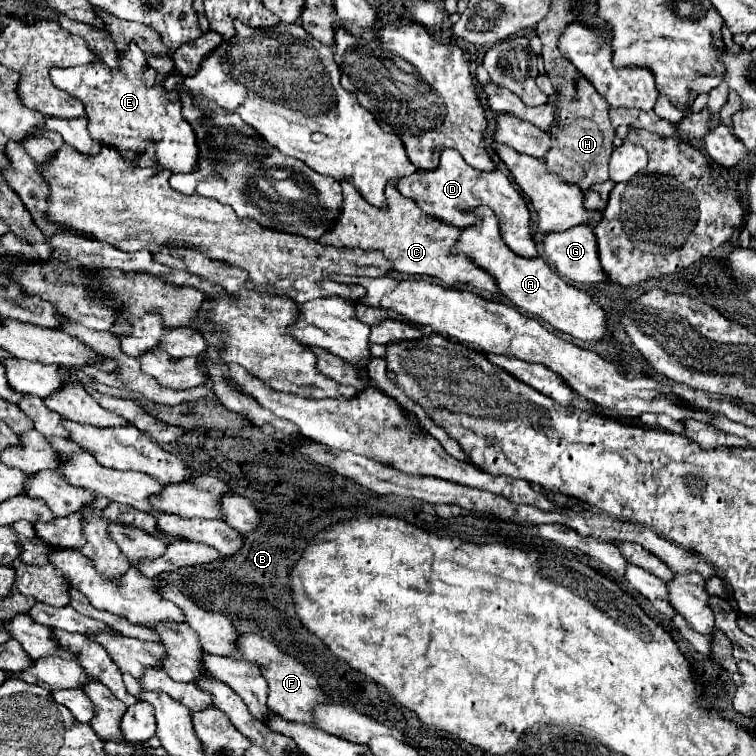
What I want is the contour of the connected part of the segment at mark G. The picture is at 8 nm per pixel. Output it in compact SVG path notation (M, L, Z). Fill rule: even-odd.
M576 226L576 230L544 234L542 248L546 260L560 272L560 276L580 284L606 280L598 260L596 236L592 228Z

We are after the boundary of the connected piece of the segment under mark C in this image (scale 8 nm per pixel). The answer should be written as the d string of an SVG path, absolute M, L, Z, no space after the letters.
M344 178L340 182L342 186L342 206L340 206L340 218L334 222L334 226L320 238L322 244L332 246L348 246L348 248L364 248L364 250L378 250L382 252L394 266L396 272L402 274L424 274L440 278L446 286L454 286L458 282L466 282L476 290L486 292L498 292L496 282L474 262L470 262L464 254L450 254L450 246L458 240L460 228L450 226L446 222L440 222L438 218L432 218L424 214L416 202L404 198L394 184L388 182L386 186L386 208L376 208L370 202L364 200L364 196Z

